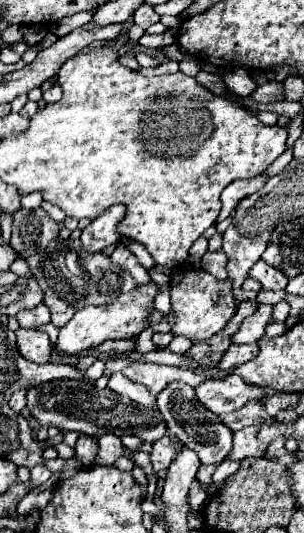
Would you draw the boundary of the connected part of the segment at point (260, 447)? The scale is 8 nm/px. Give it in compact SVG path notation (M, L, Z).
M245 427L245 429L239 429L235 431L235 437L233 437L233 451L231 451L231 457L233 461L243 461L247 457L263 457L265 451L267 451L269 445L261 443L257 439L257 427Z

